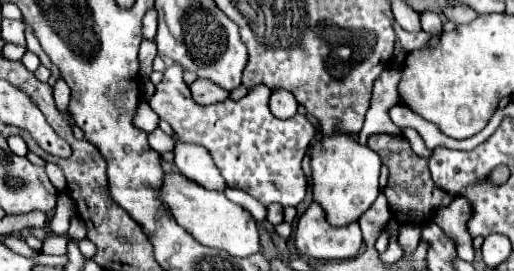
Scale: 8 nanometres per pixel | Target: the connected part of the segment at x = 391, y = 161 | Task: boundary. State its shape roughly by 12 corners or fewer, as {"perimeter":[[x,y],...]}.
{"perimeter":[[372,134],[394,220],[426,224],[452,202],[406,138]]}

